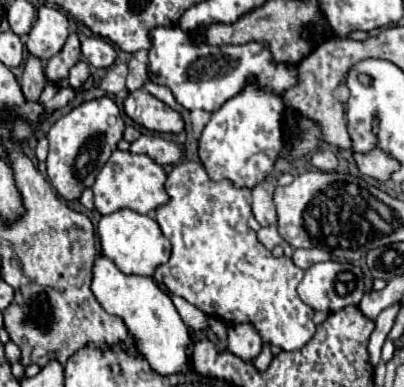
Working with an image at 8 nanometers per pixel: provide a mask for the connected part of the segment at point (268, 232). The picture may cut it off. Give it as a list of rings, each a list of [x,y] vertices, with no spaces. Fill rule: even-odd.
[[[264,226],[264,228],[260,228],[260,230],[258,230],[258,240],[260,240],[268,250],[272,250],[272,248],[278,246],[278,244],[282,244],[282,238],[280,238],[276,226]]]

